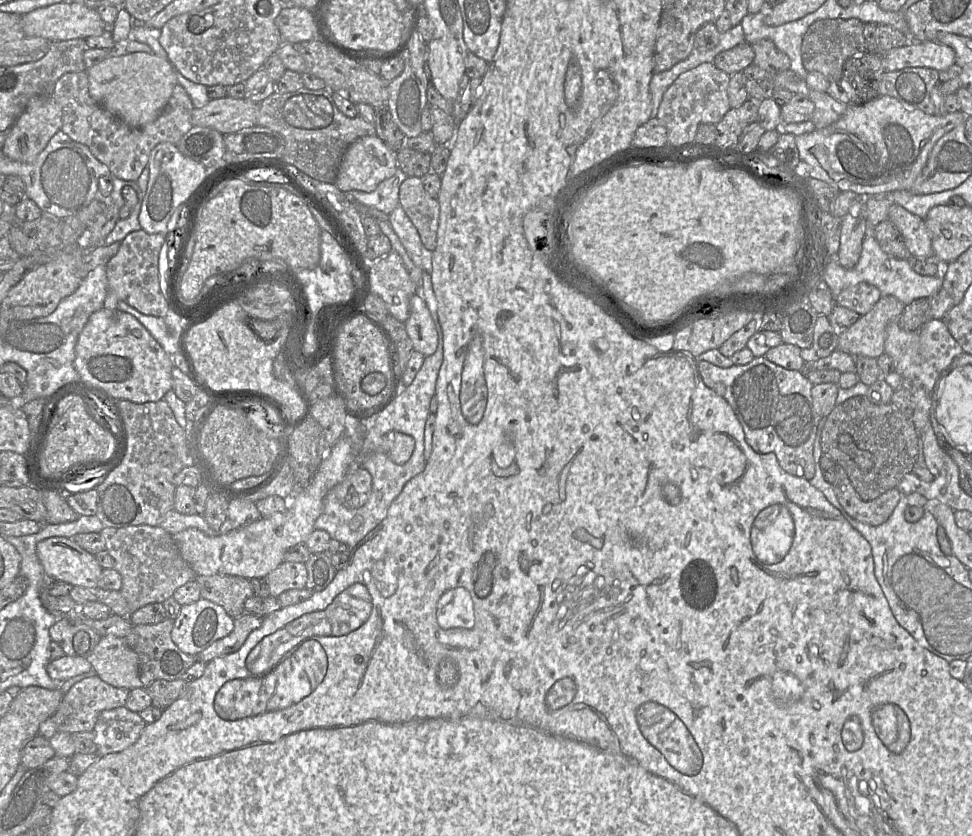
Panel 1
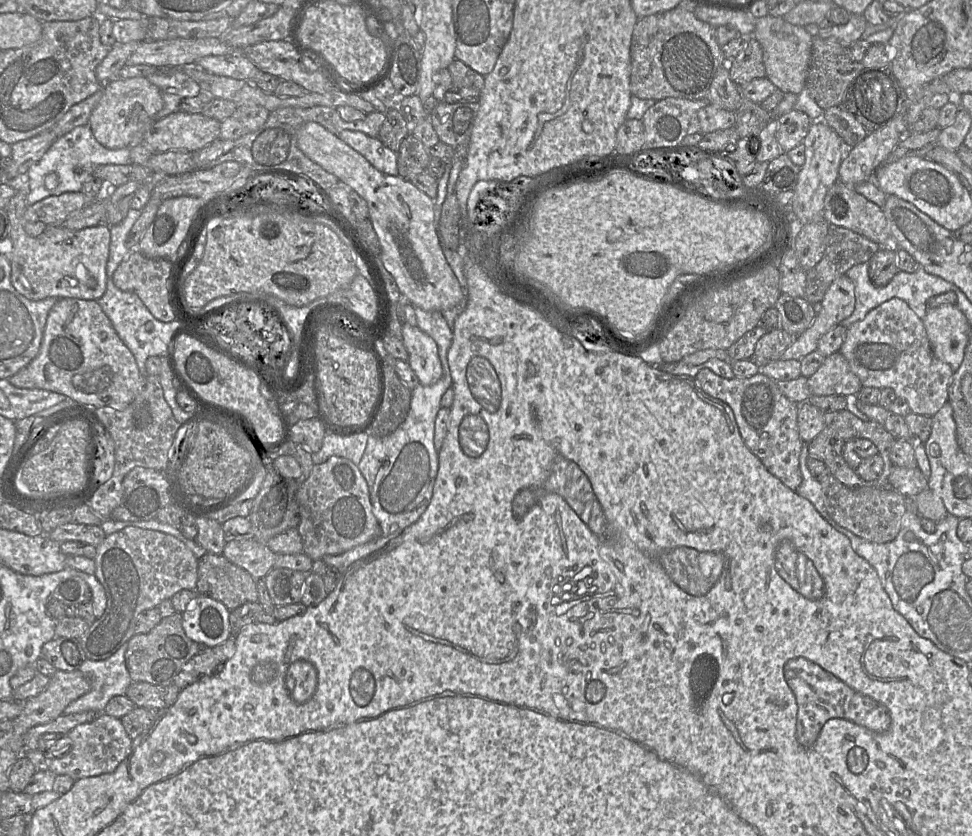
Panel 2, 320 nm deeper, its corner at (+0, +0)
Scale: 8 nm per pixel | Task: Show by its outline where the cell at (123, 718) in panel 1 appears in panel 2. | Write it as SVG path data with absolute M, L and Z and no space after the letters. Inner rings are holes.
M100 713L91 722L77 725L68 737L72 740L71 749L62 757L48 759L48 769L56 775L68 775L75 780L113 772L129 755L133 743L122 721L106 713Z

